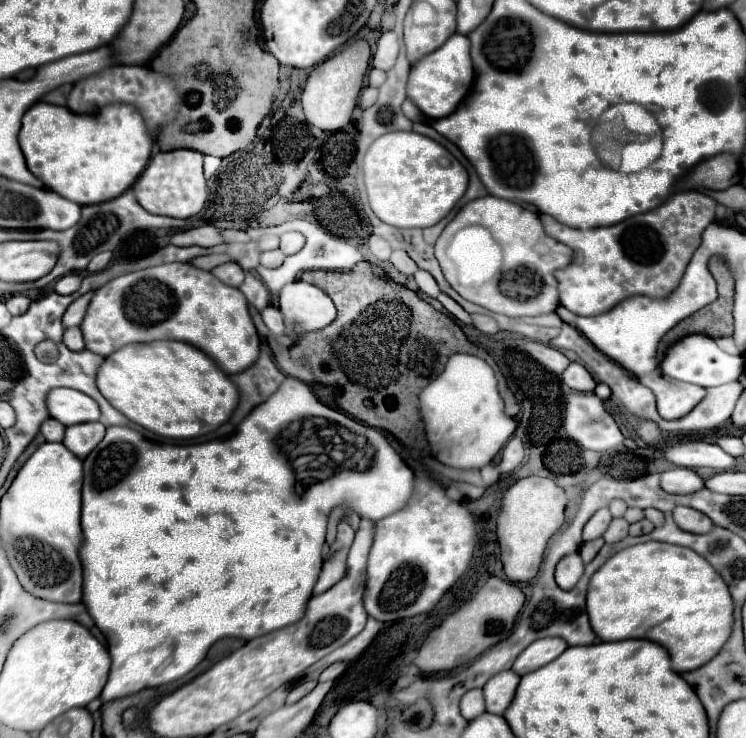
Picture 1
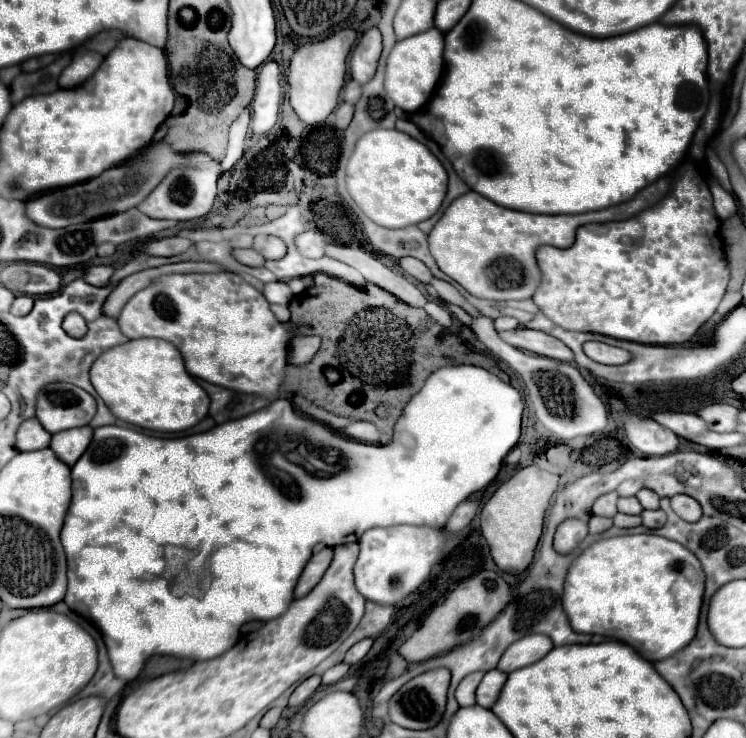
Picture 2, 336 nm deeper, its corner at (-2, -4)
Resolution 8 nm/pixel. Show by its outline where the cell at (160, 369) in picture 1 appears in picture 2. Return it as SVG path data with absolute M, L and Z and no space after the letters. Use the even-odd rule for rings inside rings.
M139 338L105 350L91 366L91 384L107 408L121 420L159 432L183 432L205 418L209 398L187 374L173 344L157 338Z

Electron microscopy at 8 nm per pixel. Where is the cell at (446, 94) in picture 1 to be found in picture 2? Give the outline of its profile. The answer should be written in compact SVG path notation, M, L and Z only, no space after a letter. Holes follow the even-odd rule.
M429 28L427 32L409 36L399 40L393 50L387 56L387 68L385 68L385 92L405 112L415 112L417 108L425 106L425 100L433 94L433 88L437 86L437 80L443 72L443 60L441 60L441 48L443 48L443 34L437 32L437 28Z

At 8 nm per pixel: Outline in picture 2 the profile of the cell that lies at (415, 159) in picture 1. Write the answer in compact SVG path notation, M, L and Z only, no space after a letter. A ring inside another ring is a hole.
M399 130L363 134L347 162L347 192L367 218L385 228L405 228L431 218L447 192L447 172L427 146Z

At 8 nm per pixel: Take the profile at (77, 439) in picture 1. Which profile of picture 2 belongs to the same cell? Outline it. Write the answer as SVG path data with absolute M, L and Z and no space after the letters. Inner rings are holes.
M81 426L81 428L69 428L63 432L53 434L49 448L57 454L59 460L63 460L67 466L73 466L81 452L89 446L89 440L93 436L91 426Z

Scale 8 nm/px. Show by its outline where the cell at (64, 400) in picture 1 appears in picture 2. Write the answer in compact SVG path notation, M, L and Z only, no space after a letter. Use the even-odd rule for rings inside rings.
M53 382L37 394L35 416L47 432L55 434L89 424L95 410L97 404L91 394L67 382Z

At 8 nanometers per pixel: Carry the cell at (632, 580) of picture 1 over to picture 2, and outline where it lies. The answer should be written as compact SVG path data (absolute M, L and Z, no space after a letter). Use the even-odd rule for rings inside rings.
M629 534L599 540L585 548L571 564L563 586L563 610L575 632L601 634L633 646L645 660L663 660L679 652L697 632L703 604L705 574L699 560L685 546L655 534Z

